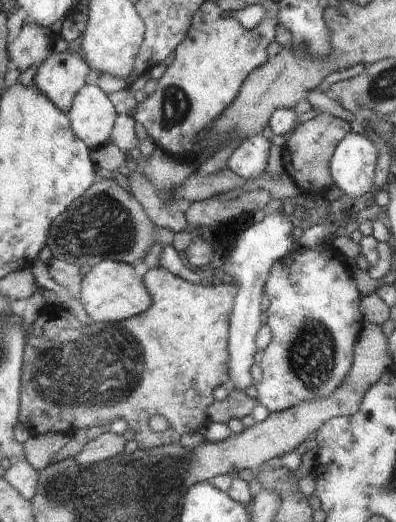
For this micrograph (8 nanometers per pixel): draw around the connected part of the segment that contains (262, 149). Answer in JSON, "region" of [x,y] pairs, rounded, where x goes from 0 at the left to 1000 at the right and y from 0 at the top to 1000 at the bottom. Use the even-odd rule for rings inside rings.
{"region":[[[667,259],[611,268],[576,305],[576,322],[621,345],[649,343],[672,326],[684,272]]]}

